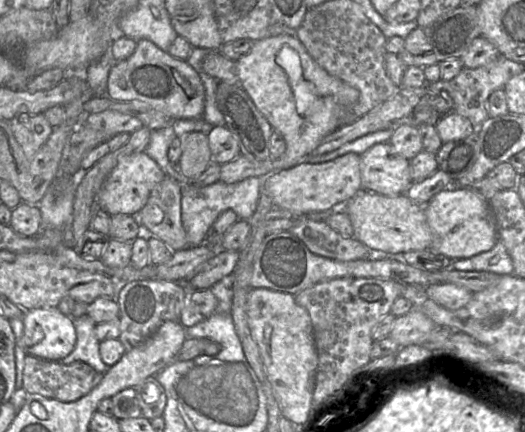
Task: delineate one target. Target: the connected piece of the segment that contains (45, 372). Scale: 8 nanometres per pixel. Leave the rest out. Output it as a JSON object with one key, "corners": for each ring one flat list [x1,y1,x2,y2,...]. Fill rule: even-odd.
{"corners":[[29,354,24,363,23,389,27,394,39,394,61,402,74,402,87,395,102,381,103,377,103,373,83,361,66,365,61,361,46,360]]}

